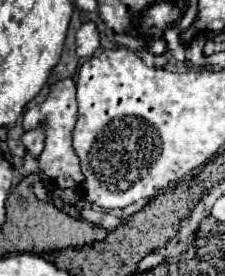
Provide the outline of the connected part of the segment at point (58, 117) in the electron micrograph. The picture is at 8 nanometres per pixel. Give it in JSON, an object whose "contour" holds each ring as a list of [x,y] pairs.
{"contour":[[[65,78],[65,80],[59,80],[47,100],[35,108],[29,108],[25,114],[23,114],[23,128],[25,130],[31,130],[35,128],[41,120],[45,120],[45,128],[47,128],[47,138],[45,138],[45,148],[39,156],[39,170],[49,178],[53,180],[57,186],[61,188],[73,188],[81,194],[81,182],[83,182],[83,174],[81,174],[81,166],[79,166],[79,158],[75,156],[73,152],[73,146],[71,146],[71,134],[73,134],[73,128],[75,128],[75,122],[77,122],[77,100],[75,100],[75,82],[71,78]]]}

